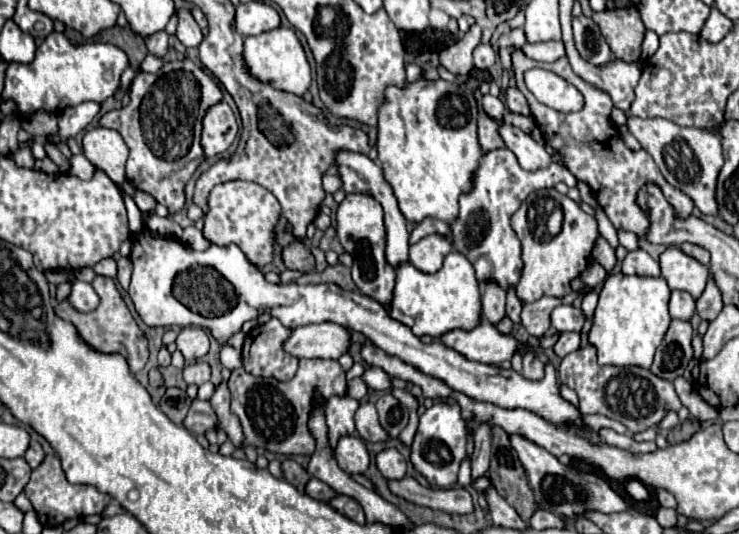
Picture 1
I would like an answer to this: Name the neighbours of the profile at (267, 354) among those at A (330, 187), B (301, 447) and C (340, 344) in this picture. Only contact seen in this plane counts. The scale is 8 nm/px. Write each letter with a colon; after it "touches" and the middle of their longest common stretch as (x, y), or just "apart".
A: apart
B: touches (271, 378)
C: touches (285, 350)

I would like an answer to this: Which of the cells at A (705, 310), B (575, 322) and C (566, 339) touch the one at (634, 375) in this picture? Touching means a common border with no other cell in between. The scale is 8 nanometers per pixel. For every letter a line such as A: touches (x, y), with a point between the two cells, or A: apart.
A: apart
B: apart
C: touches (570, 352)

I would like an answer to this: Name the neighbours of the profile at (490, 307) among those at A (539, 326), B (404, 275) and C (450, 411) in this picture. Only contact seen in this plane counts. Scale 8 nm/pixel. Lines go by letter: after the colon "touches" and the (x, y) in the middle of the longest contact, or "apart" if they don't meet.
A: apart
B: touches (480, 301)
C: apart

